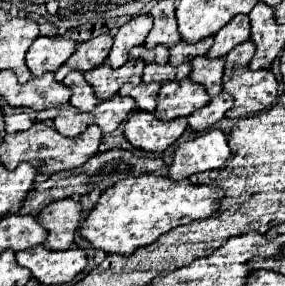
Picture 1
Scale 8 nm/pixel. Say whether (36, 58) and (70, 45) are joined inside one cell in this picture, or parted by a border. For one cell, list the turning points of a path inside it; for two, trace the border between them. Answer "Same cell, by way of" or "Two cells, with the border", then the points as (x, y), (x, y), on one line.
Same cell, by way of (38, 57)

